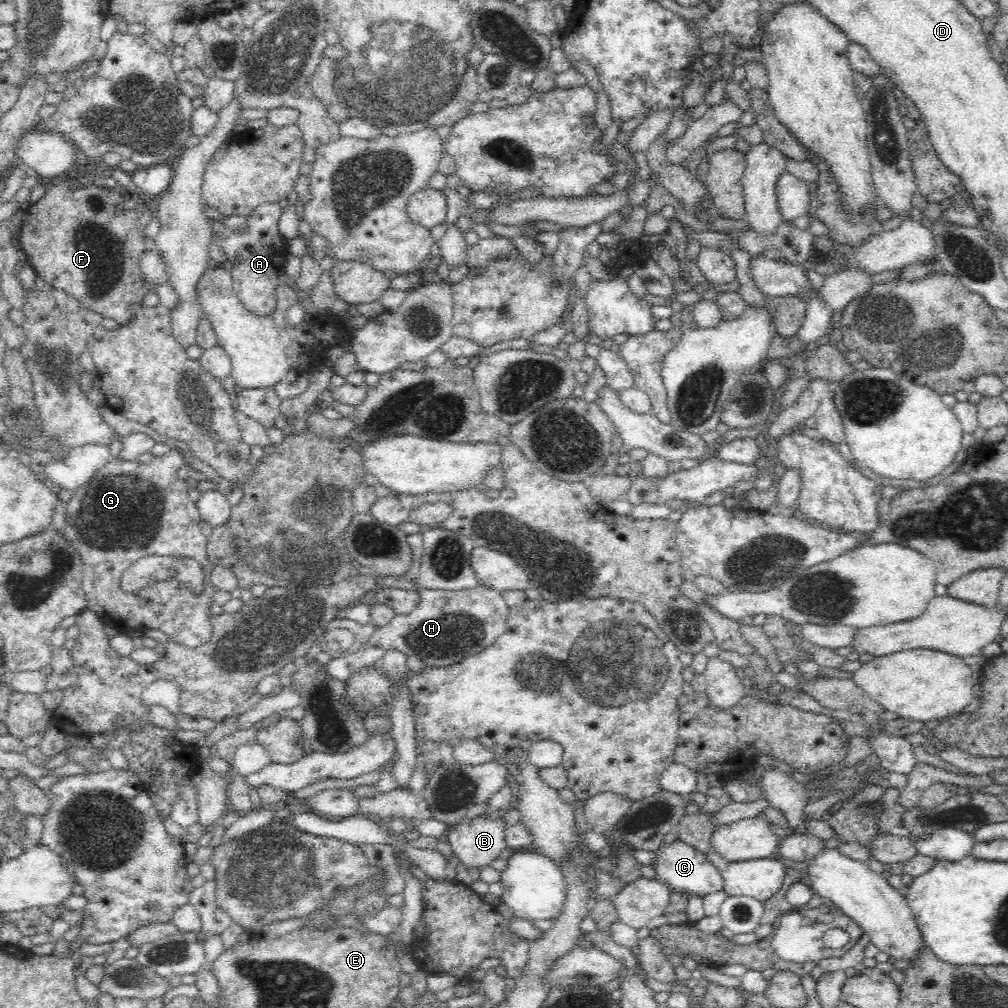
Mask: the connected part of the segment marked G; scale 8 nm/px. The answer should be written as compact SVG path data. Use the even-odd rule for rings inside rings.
M171 449L166 456L154 458L149 464L125 462L113 457L87 485L73 492L73 497L65 503L66 515L60 526L84 563L82 586L87 608L95 612L105 626L113 627L123 634L132 630L160 631L179 645L196 648L206 644L213 633L210 617L214 615L211 604L216 590L211 584L214 566L207 557L212 527L203 523L197 506L188 498L188 486L184 480L178 479L177 472L183 468L184 463L186 461L180 452ZM154 555L196 559L203 570L202 592L194 592L193 588L176 579L150 583L137 592L124 590L121 587L122 575L141 558Z

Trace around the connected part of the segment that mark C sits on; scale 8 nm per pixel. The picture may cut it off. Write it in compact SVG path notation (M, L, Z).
M678 840L670 845L662 844L657 853L656 880L665 883L672 891L680 891L688 896L704 897L724 890L726 882L722 879L718 868L708 859L707 853Z

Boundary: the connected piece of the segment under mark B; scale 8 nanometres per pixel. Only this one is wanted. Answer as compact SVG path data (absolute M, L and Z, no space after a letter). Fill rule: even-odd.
M483 813L452 826L445 839L466 869L481 870L508 853L506 827L502 816Z

